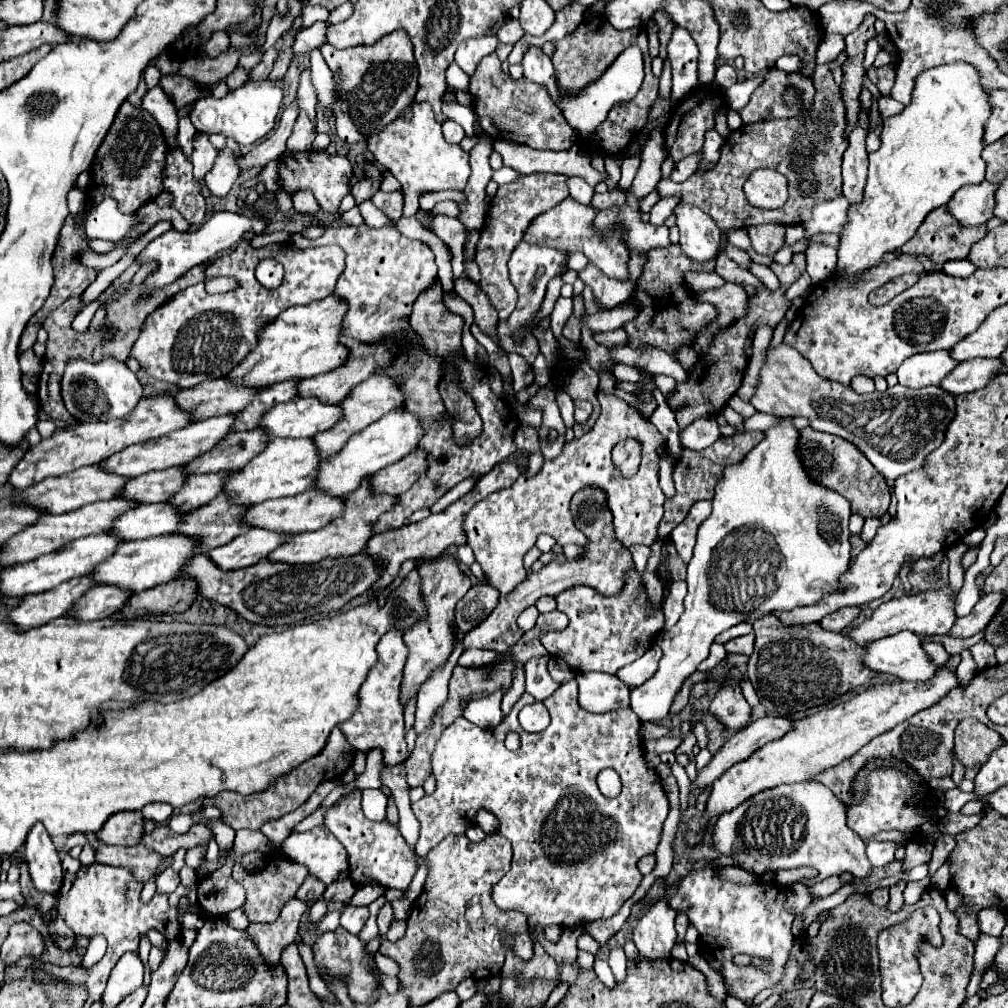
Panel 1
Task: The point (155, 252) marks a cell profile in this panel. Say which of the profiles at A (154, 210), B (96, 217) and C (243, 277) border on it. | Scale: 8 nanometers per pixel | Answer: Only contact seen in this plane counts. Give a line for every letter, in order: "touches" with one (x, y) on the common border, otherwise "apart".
A: touches (181, 230)
B: apart
C: touches (225, 251)

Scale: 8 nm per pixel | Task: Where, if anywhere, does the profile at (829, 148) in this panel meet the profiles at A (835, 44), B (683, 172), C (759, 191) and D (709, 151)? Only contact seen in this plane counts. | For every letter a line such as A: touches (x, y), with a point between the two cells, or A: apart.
A: touches (830, 60)
B: touches (682, 181)
C: touches (768, 168)
D: touches (717, 160)

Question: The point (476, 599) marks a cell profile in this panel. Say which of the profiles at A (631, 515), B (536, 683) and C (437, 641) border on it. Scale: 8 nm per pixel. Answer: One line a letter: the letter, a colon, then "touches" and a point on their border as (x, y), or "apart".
A: touches (492, 586)
B: apart
C: touches (456, 607)

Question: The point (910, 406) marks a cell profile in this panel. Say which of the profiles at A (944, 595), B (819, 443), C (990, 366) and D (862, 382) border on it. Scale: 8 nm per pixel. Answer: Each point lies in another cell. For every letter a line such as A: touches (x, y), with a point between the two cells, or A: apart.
A: apart
B: touches (857, 449)
C: touches (947, 391)
D: touches (860, 392)

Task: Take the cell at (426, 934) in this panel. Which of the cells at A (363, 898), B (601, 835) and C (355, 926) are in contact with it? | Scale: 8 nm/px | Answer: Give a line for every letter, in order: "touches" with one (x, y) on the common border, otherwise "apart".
A: apart
B: touches (499, 881)
C: apart

